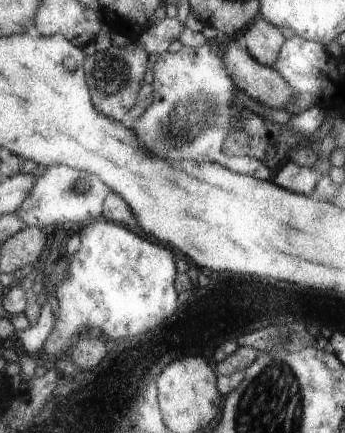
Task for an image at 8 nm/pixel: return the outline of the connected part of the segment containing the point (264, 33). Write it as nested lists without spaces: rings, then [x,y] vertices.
[[[257,16],[245,29],[242,35],[238,35],[236,38],[246,49],[246,53],[249,53],[257,63],[263,65],[273,65],[273,61],[277,59],[277,51],[279,47],[283,45],[283,35],[281,34],[281,28],[267,23],[261,16]]]

